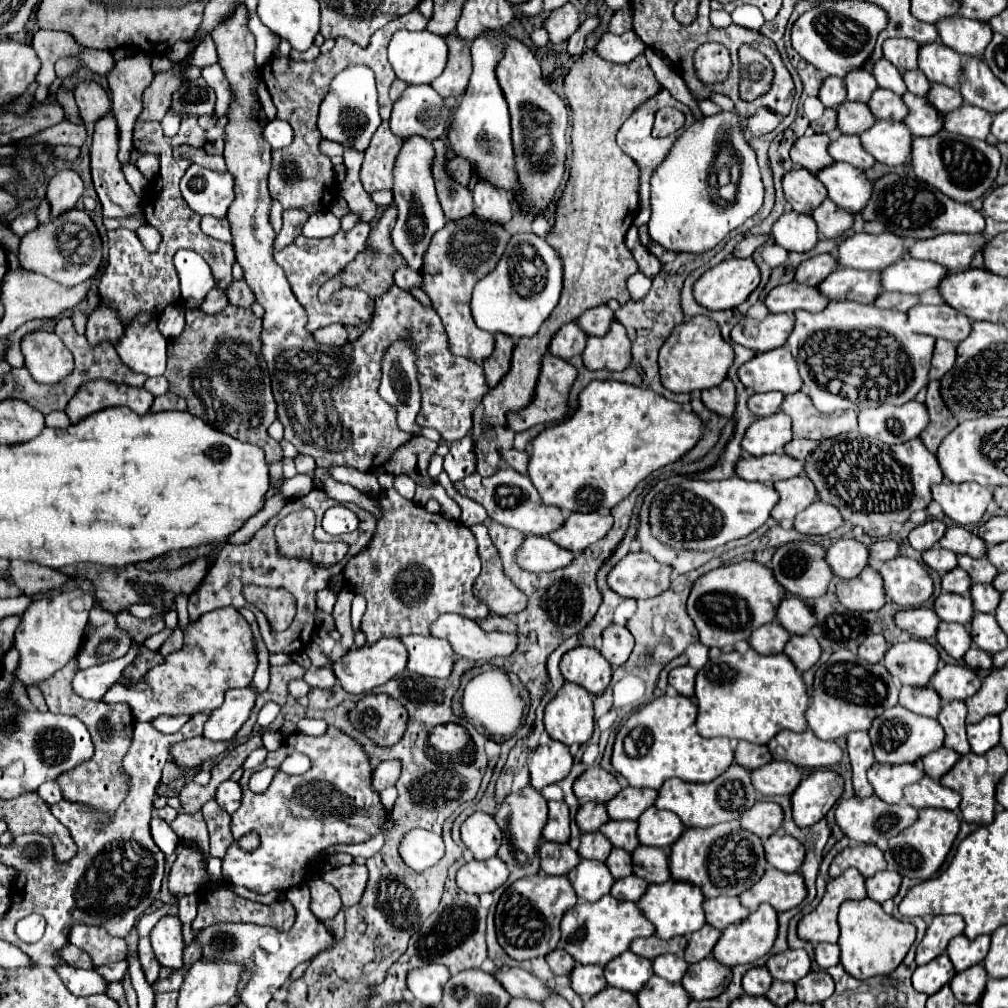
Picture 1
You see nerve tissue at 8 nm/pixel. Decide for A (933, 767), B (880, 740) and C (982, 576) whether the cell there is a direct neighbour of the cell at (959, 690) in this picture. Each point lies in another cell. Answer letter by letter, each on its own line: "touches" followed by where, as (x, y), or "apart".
A: apart
B: apart
C: apart

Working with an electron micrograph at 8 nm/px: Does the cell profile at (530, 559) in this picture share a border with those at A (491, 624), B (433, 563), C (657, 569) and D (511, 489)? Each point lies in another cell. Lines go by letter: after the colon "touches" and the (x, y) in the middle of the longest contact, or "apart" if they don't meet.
A: apart
B: apart
C: apart
D: touches (536, 534)

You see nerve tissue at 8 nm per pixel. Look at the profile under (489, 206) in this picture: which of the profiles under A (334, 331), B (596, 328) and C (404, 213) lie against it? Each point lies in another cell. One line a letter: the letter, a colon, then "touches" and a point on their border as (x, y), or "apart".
A: apart
B: apart
C: apart

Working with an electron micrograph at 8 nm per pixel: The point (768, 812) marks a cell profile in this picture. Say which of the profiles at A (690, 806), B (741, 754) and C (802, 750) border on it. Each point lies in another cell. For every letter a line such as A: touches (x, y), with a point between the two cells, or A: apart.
A: touches (747, 809)
B: apart
C: apart

